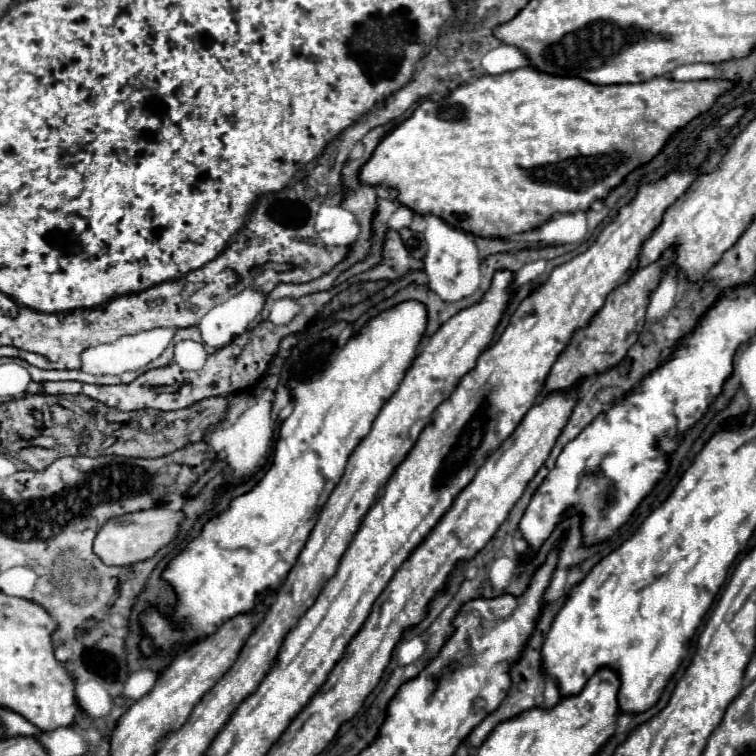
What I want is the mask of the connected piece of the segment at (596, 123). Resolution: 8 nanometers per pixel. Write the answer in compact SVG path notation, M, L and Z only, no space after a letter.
M522 67L516 71L508 71L502 75L482 75L474 79L472 83L460 85L454 89L448 97L440 101L424 101L410 119L406 119L402 125L392 129L374 149L372 159L360 169L360 181L368 185L382 185L398 191L398 201L402 205L408 205L416 213L424 215L436 215L444 219L448 225L458 227L466 233L472 233L476 237L484 239L508 239L512 235L520 235L526 231L540 229L544 223L548 223L556 213L576 213L576 211L588 211L596 201L604 201L624 179L642 167L644 163L650 163L666 145L668 141L684 129L692 119L696 119L700 113L706 113L720 95L734 89L734 81L728 79L706 79L706 81L674 81L668 77L654 77L644 83L634 85L606 85L598 87L594 83L586 83L578 77L560 77L560 75L542 75L542 71L534 71L534 67Z

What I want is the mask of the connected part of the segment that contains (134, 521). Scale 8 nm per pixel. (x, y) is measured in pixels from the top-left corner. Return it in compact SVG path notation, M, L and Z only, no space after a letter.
M154 507L148 511L138 511L132 515L124 515L118 519L110 519L98 533L94 541L94 553L106 563L106 565L132 565L138 561L146 561L154 557L162 547L172 543L178 533L180 525L184 523L182 511L170 511L164 507Z

